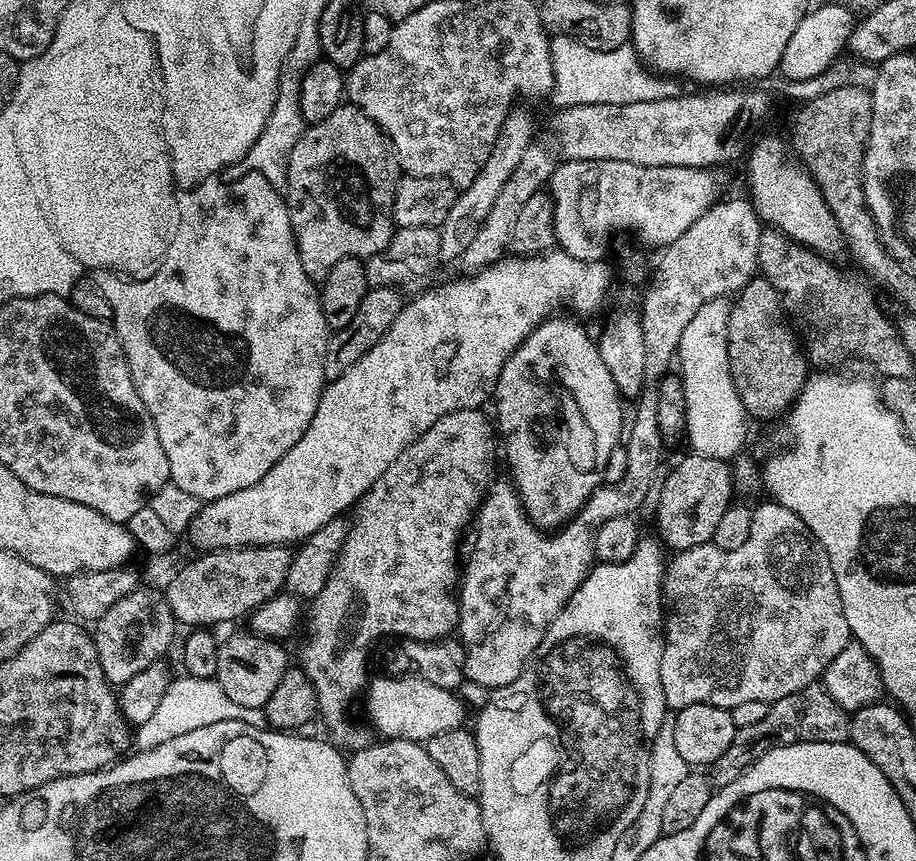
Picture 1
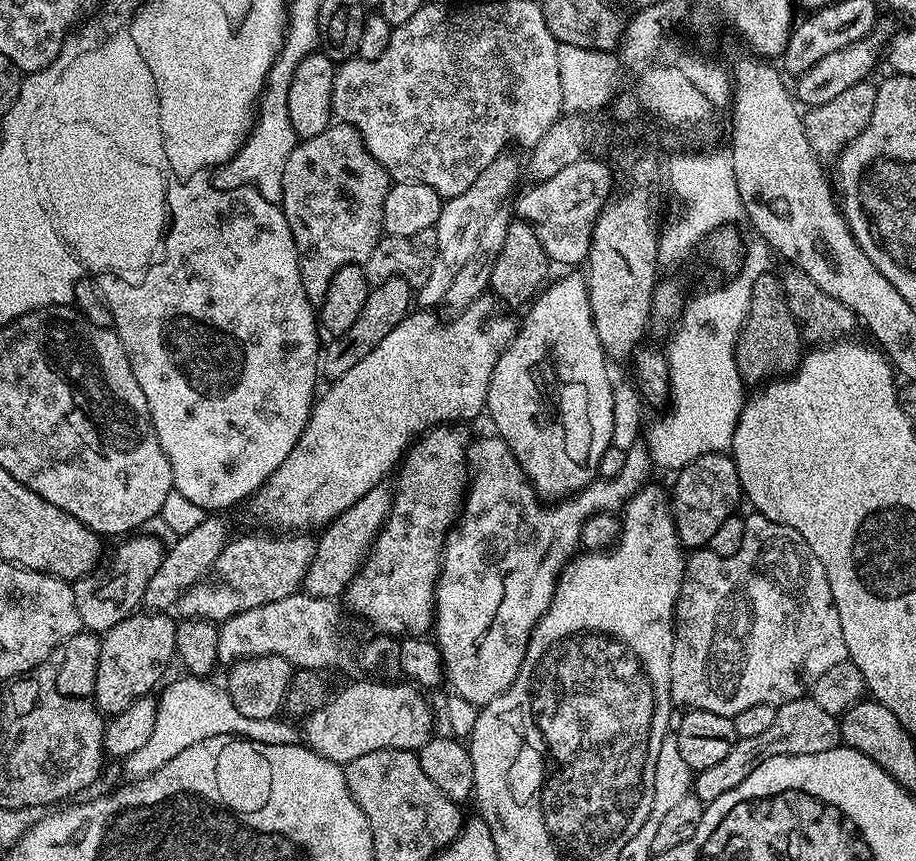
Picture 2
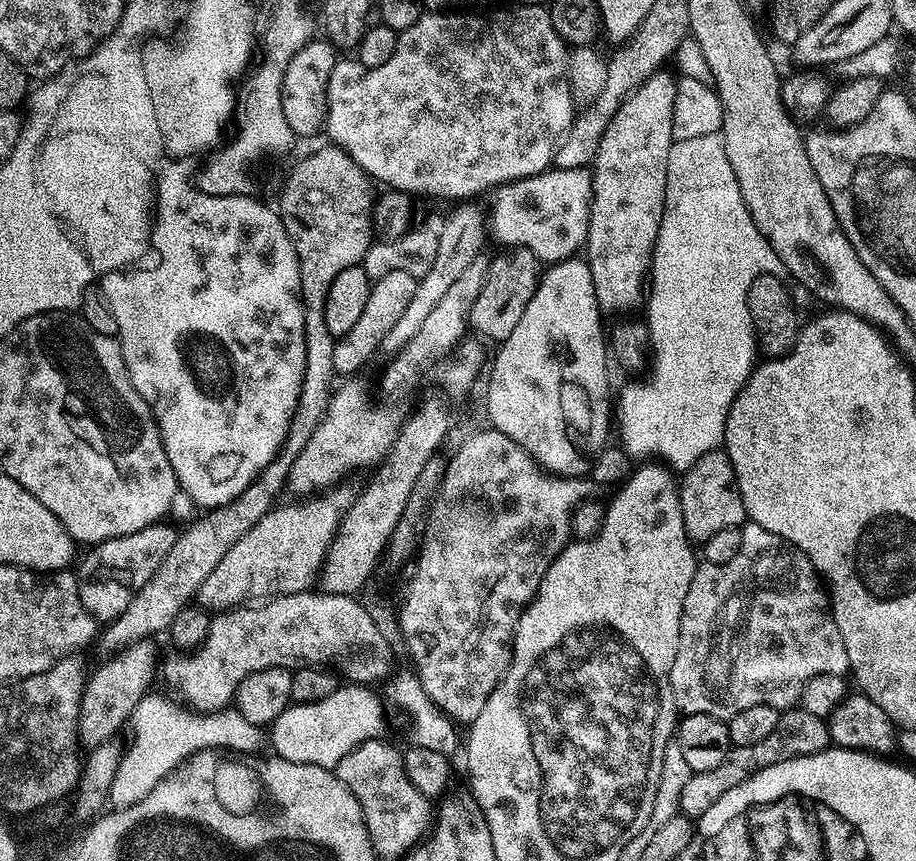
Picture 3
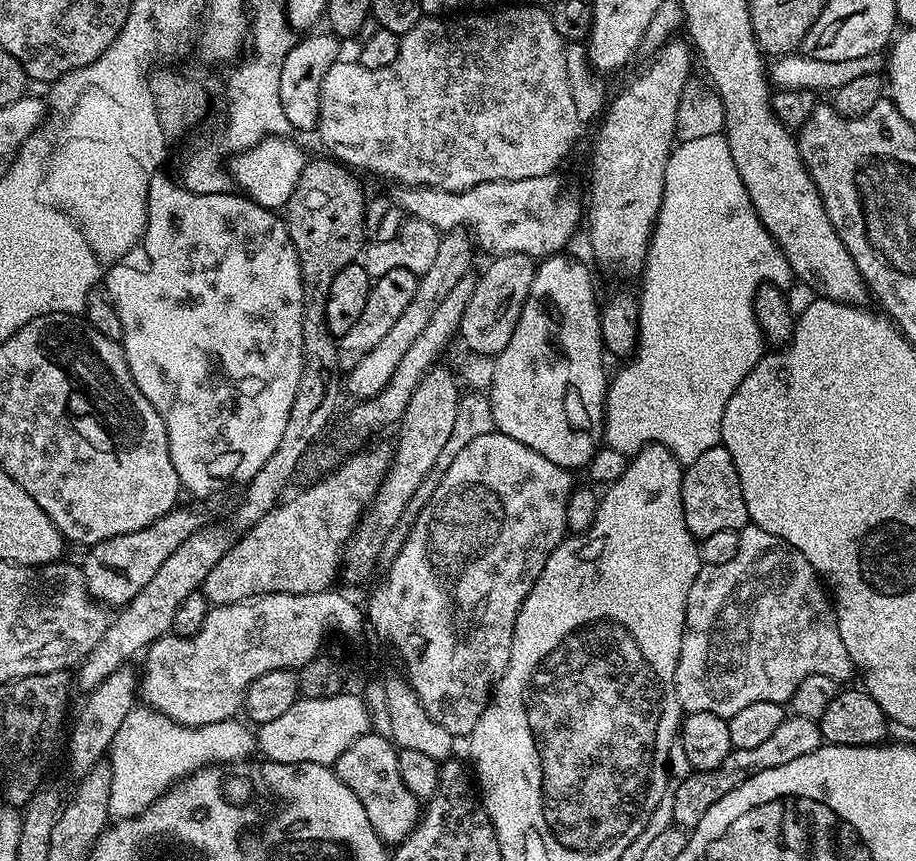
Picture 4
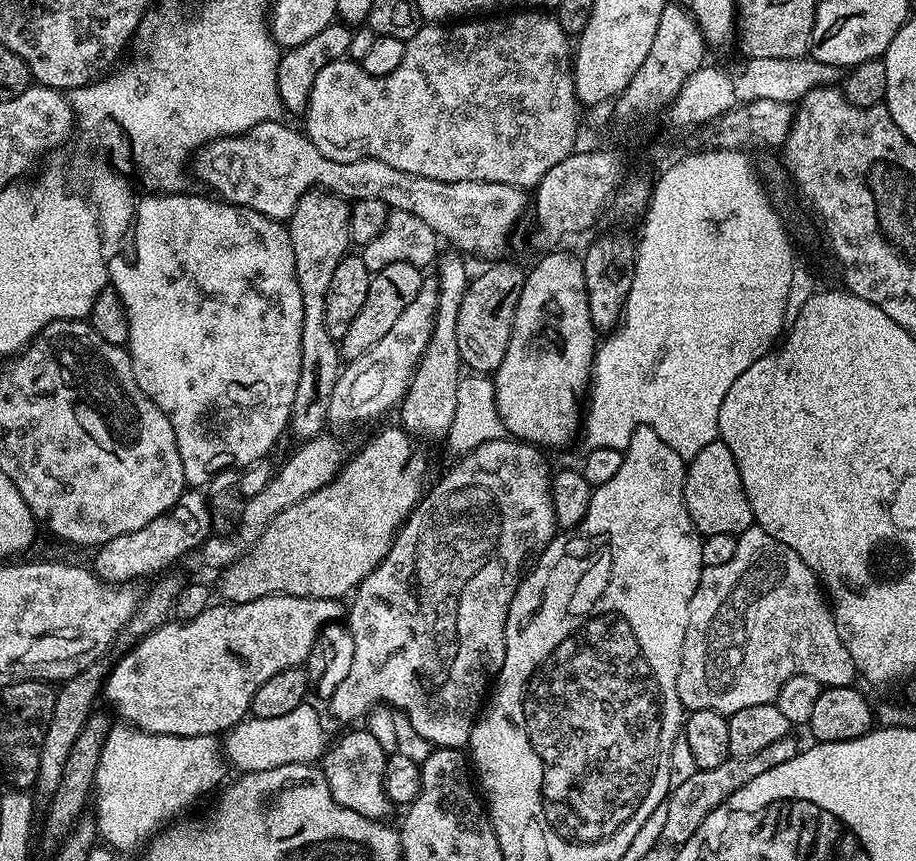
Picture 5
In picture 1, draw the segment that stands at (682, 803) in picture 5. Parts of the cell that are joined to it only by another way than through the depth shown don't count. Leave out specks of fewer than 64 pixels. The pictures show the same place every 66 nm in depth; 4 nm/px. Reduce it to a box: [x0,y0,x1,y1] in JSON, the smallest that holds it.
[706,686,849,789]

